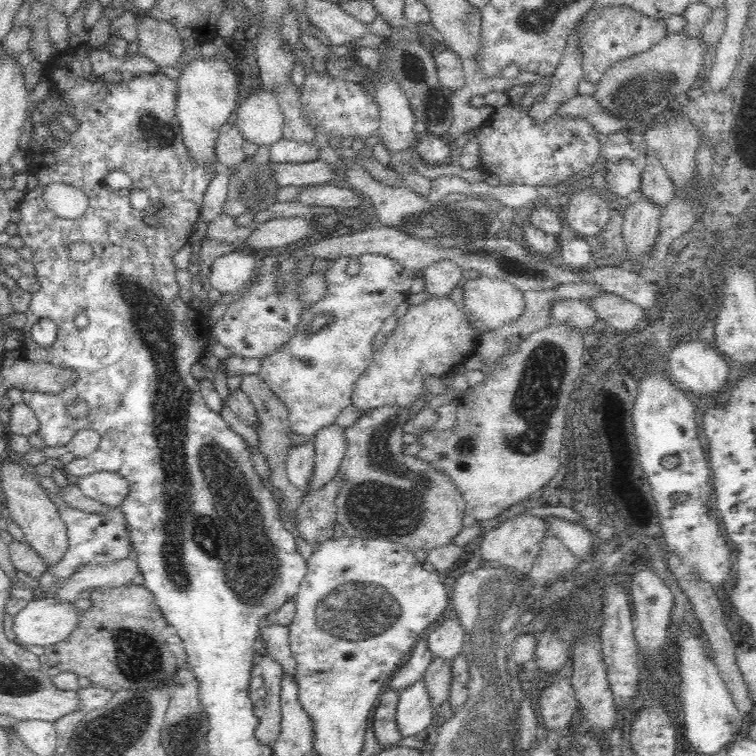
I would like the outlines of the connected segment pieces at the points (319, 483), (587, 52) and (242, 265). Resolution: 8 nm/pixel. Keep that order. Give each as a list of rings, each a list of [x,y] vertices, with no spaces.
[[[334,422],[324,426],[313,436],[313,443],[315,444],[314,472],[310,476],[310,488],[303,495],[307,495],[309,492],[328,484],[331,478],[337,474],[346,452],[346,437],[344,437],[344,431],[342,430],[343,428]]]
[[[622,5],[590,9],[576,23],[574,31],[581,44],[583,78],[592,84],[596,84],[613,64],[646,52],[668,34],[664,19],[650,18]]]
[[[240,248],[213,260],[210,267],[209,282],[224,296],[247,290],[249,278],[257,267],[258,260],[254,254],[246,254]]]

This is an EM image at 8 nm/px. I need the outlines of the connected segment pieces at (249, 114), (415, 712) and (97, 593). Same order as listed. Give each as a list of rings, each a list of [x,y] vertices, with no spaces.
[[[262,88],[236,107],[236,124],[246,140],[269,148],[282,136],[283,116],[276,97]]]
[[[423,678],[399,694],[395,717],[402,737],[408,738],[421,734],[430,726],[434,716],[435,710]]]
[[[132,582],[118,588],[95,588],[87,595],[91,605],[85,610],[79,611],[79,623],[76,625],[72,636],[68,640],[44,647],[44,655],[48,657],[50,667],[58,668],[60,673],[74,673],[78,677],[88,678],[95,686],[102,686],[113,693],[118,690],[130,690],[140,692],[148,688],[160,688],[169,682],[171,694],[178,683],[174,680],[174,674],[178,673],[176,657],[171,647],[167,645],[164,630],[167,620],[155,603],[155,598],[150,591],[139,582]]]

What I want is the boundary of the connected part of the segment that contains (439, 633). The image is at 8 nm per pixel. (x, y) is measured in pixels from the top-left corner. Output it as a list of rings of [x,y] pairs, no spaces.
[[[452,610],[448,612],[450,615],[436,623],[426,636],[432,657],[452,662],[453,658],[461,653],[465,633],[456,613]]]

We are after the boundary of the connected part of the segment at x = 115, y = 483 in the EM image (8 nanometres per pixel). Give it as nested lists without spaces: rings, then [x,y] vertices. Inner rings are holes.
[[[95,472],[78,479],[77,487],[88,497],[118,508],[129,491],[129,484],[115,472]]]

